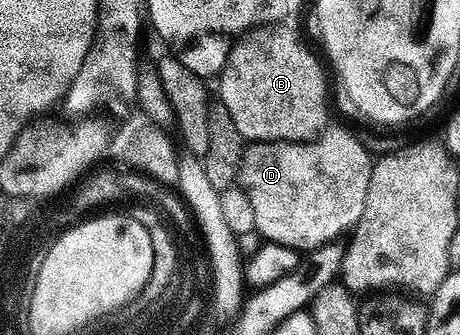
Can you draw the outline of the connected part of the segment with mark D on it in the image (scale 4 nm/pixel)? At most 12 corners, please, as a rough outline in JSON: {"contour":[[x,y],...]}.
{"contour":[[350,130],[245,148],[265,242],[313,251],[362,219],[374,157]]}

